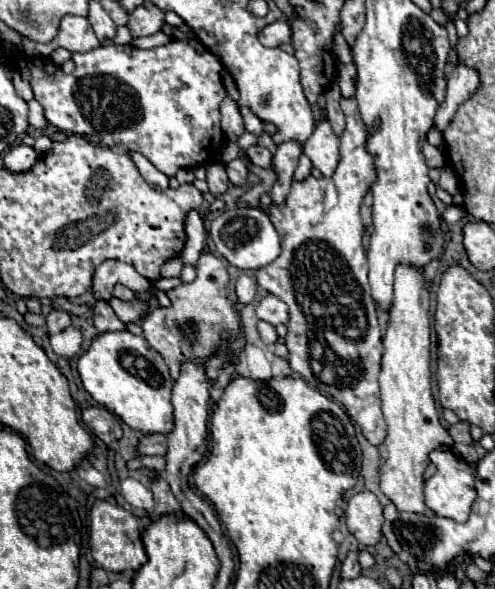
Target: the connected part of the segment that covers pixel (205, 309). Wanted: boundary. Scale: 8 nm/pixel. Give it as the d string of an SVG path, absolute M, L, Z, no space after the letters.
M201 254L195 280L167 292L171 308L155 308L143 316L143 336L149 346L163 356L173 378L177 378L181 360L207 358L215 350L221 336L225 336L225 330L227 334L235 334L239 330L239 314L227 296L227 282L229 274L225 262L213 254Z

